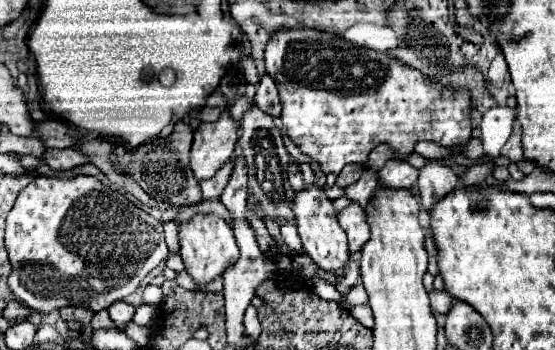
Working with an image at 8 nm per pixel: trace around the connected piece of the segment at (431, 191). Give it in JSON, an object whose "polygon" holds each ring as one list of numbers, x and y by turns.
{"polygon":[[428,161,426,167,420,169,420,177,418,177,418,189,420,189,420,203,424,207,424,211,432,211,432,207,446,197,448,193,452,193,458,185,458,177,456,173,442,165,442,161]]}

